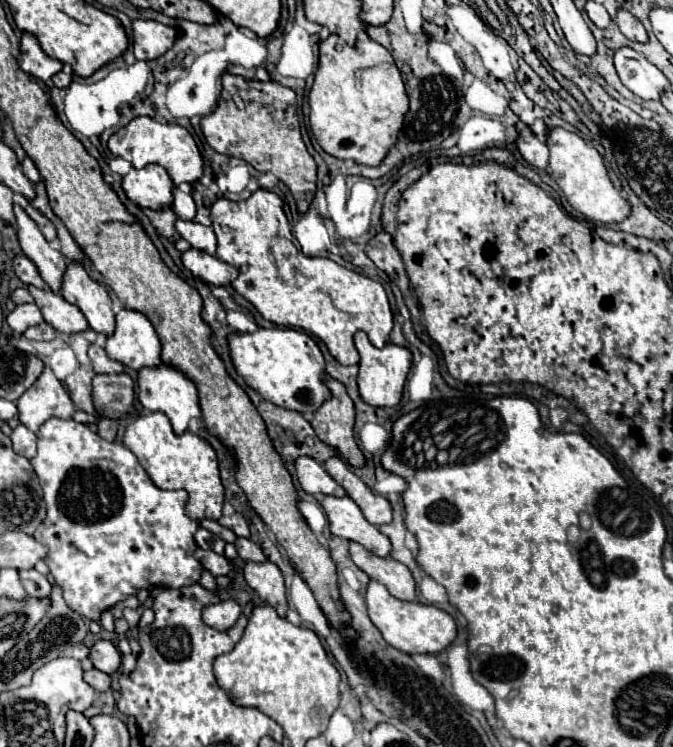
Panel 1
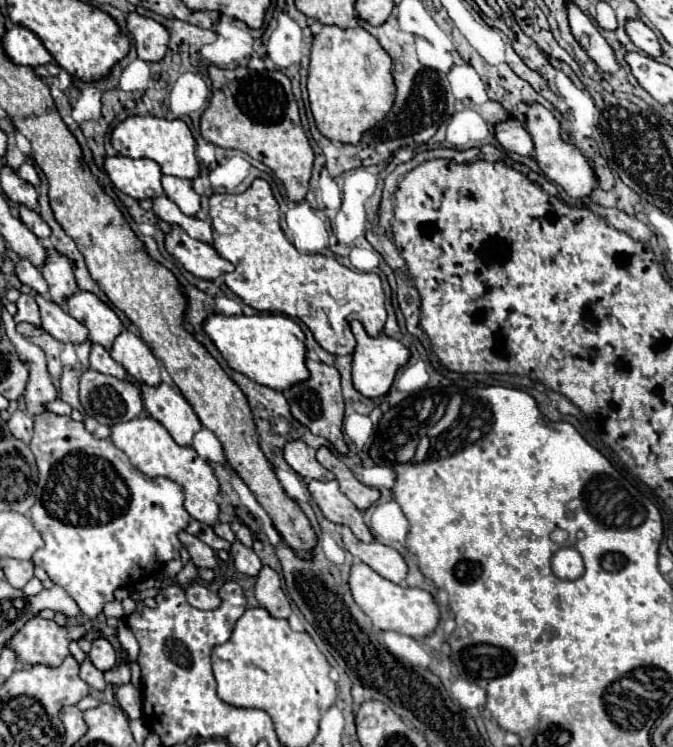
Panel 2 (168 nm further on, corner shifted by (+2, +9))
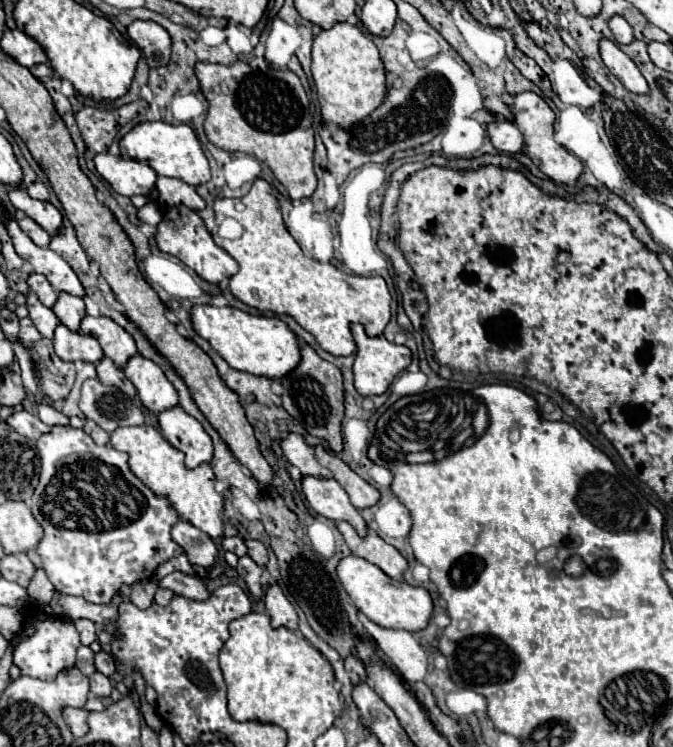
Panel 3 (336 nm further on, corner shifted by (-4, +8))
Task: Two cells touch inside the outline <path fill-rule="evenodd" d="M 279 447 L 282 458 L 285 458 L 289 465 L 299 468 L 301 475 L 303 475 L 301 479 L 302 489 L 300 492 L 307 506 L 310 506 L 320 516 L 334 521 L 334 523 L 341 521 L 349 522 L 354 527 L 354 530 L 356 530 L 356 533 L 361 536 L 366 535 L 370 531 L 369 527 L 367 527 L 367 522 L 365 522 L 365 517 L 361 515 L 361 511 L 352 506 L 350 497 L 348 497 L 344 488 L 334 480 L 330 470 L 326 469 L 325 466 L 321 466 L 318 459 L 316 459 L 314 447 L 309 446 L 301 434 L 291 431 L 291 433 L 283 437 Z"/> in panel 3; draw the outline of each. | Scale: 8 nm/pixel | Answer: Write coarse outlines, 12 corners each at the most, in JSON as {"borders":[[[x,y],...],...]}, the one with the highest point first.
{"borders":[[[288,433],[280,454],[303,476],[333,478],[301,434]],[[303,476],[304,503],[320,516],[370,531],[333,478]]]}

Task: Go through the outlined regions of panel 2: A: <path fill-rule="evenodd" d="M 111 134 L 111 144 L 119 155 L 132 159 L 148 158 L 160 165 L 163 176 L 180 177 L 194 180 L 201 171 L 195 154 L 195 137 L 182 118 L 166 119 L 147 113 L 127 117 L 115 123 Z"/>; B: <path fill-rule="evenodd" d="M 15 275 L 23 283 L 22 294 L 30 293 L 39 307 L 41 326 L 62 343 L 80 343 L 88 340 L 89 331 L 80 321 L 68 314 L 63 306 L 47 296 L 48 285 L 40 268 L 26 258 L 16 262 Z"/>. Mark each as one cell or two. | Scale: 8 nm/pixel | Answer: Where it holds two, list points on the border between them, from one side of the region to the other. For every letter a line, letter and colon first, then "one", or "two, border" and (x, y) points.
A: one
B: two, border (22, 284), (27, 284), (46, 296)

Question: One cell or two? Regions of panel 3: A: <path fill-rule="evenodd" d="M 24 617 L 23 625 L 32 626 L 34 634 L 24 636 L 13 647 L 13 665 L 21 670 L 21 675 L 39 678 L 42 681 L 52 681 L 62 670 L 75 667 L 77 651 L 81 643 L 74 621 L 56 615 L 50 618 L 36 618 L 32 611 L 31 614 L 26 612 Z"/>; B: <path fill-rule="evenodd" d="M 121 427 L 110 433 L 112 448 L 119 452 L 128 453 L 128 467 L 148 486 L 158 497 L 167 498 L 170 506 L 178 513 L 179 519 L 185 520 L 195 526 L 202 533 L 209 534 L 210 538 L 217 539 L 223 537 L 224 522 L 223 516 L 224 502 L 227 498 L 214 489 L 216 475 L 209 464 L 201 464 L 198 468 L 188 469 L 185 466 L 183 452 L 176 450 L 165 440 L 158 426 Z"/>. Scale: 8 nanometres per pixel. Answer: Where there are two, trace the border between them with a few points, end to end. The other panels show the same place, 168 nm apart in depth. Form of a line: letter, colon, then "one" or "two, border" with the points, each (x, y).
A: one
B: one

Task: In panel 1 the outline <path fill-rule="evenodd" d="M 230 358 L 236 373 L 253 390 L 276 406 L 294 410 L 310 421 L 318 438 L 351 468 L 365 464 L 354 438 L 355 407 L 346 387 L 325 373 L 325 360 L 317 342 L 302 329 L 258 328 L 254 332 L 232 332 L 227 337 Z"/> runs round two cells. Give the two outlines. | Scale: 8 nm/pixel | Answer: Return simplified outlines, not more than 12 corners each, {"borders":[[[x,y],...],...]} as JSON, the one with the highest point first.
{"borders":[[[288,327],[232,332],[236,373],[309,421],[330,398],[322,351]],[[323,375],[330,398],[309,420],[349,467],[364,466],[354,438],[354,403]]]}

